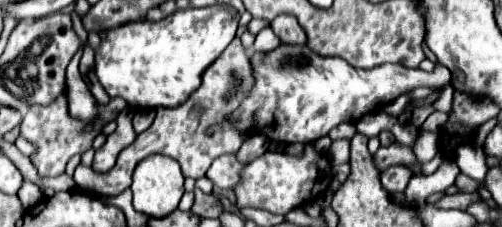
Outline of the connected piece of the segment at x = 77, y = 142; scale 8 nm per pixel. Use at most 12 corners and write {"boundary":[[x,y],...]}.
{"boundary":[[66,93],[32,105],[20,135],[36,147],[38,173],[56,177],[92,147],[116,117],[98,103],[96,119],[74,119]]}

